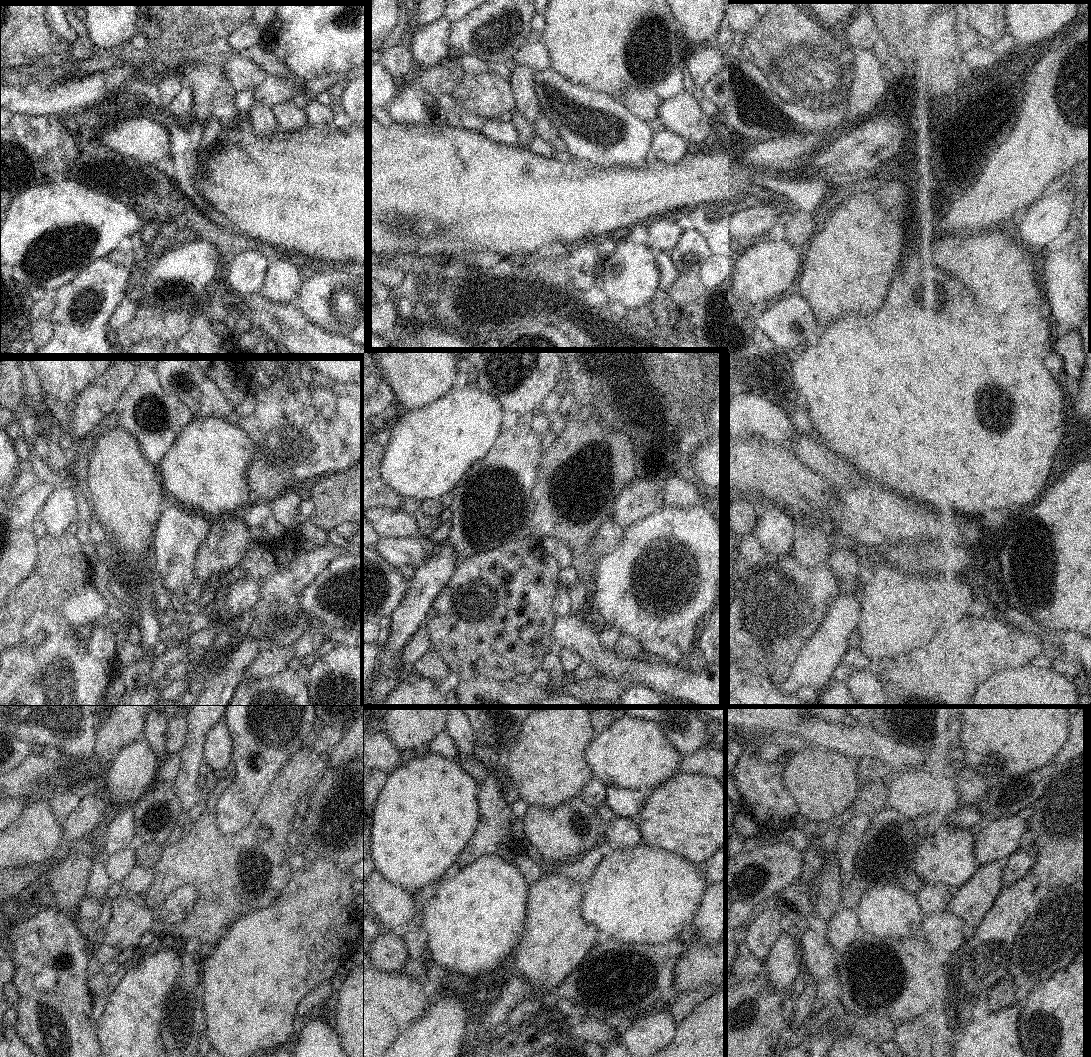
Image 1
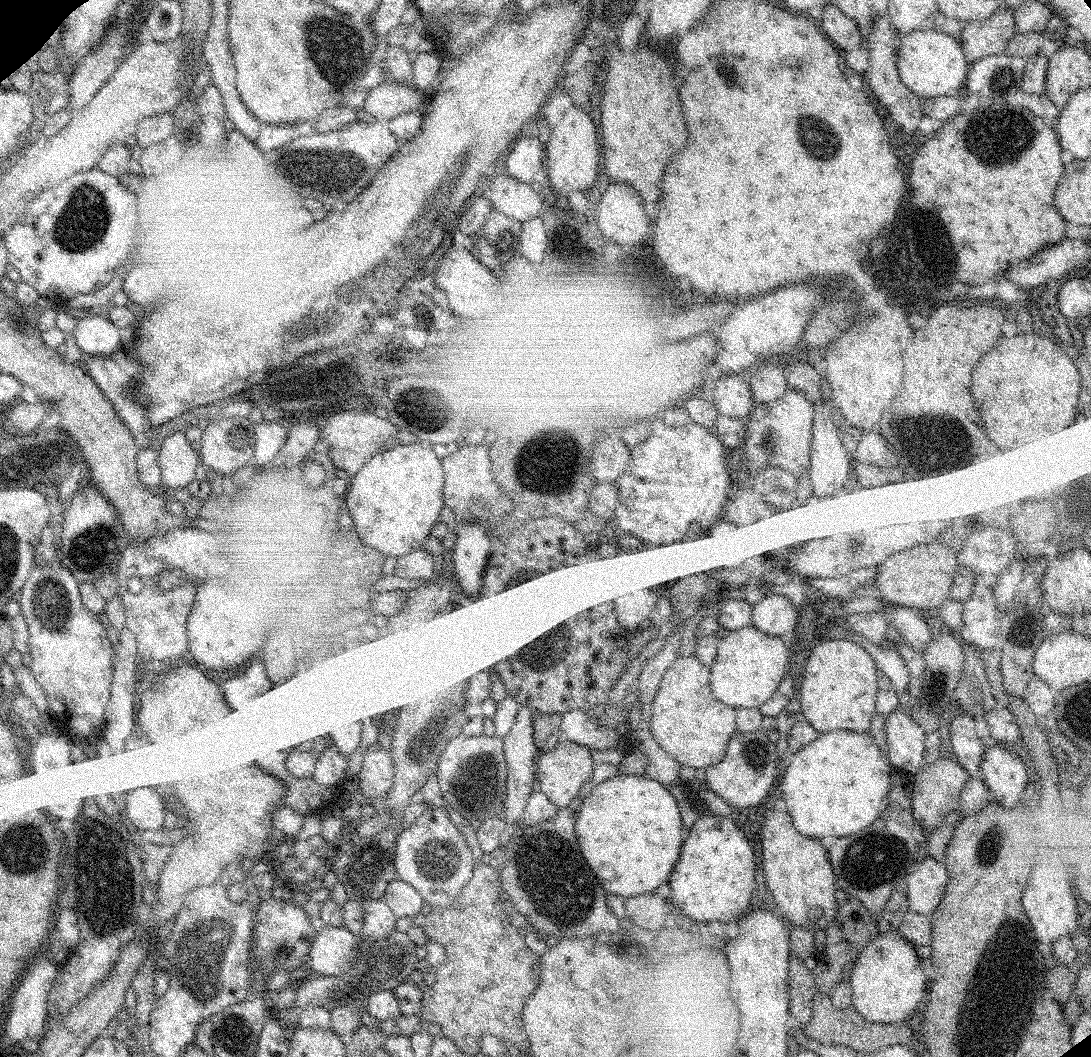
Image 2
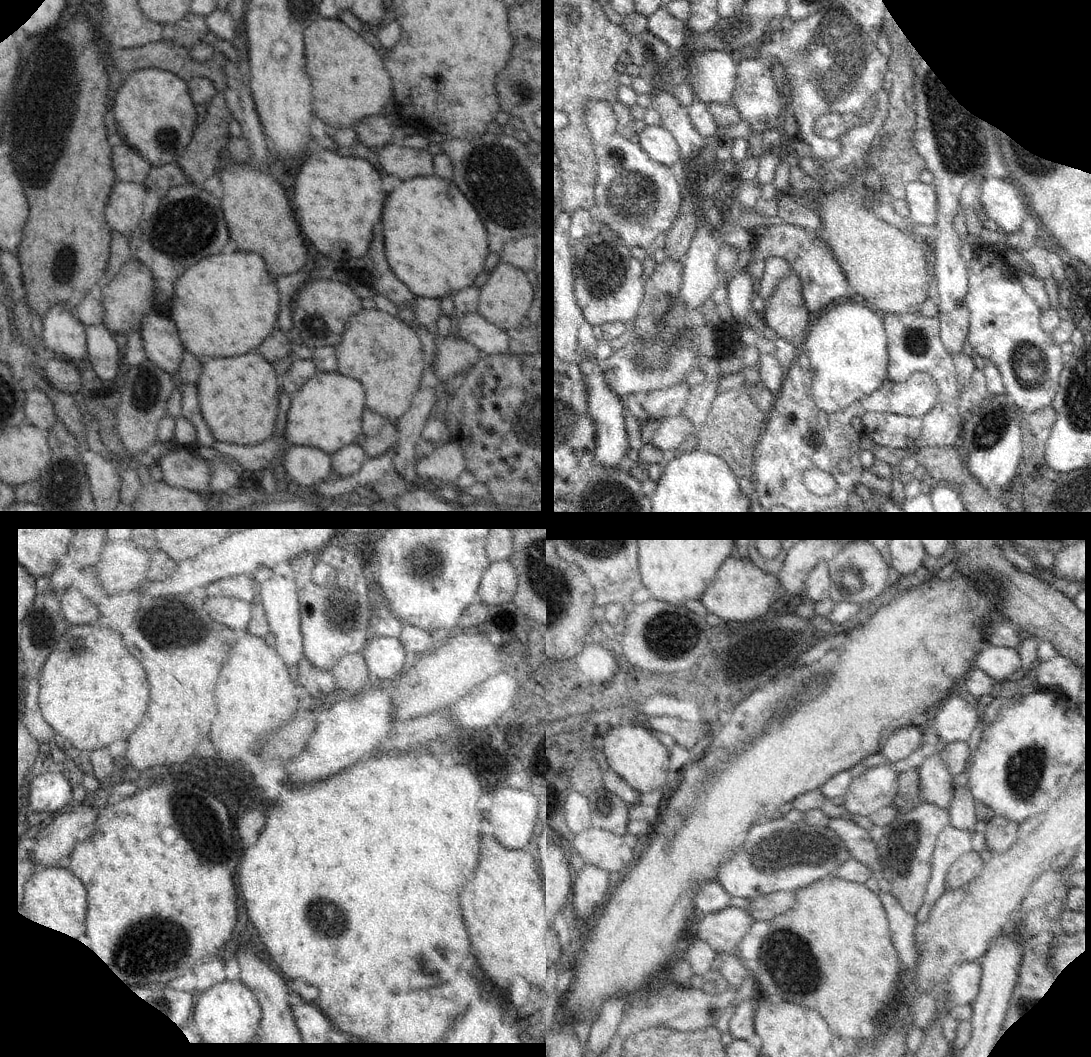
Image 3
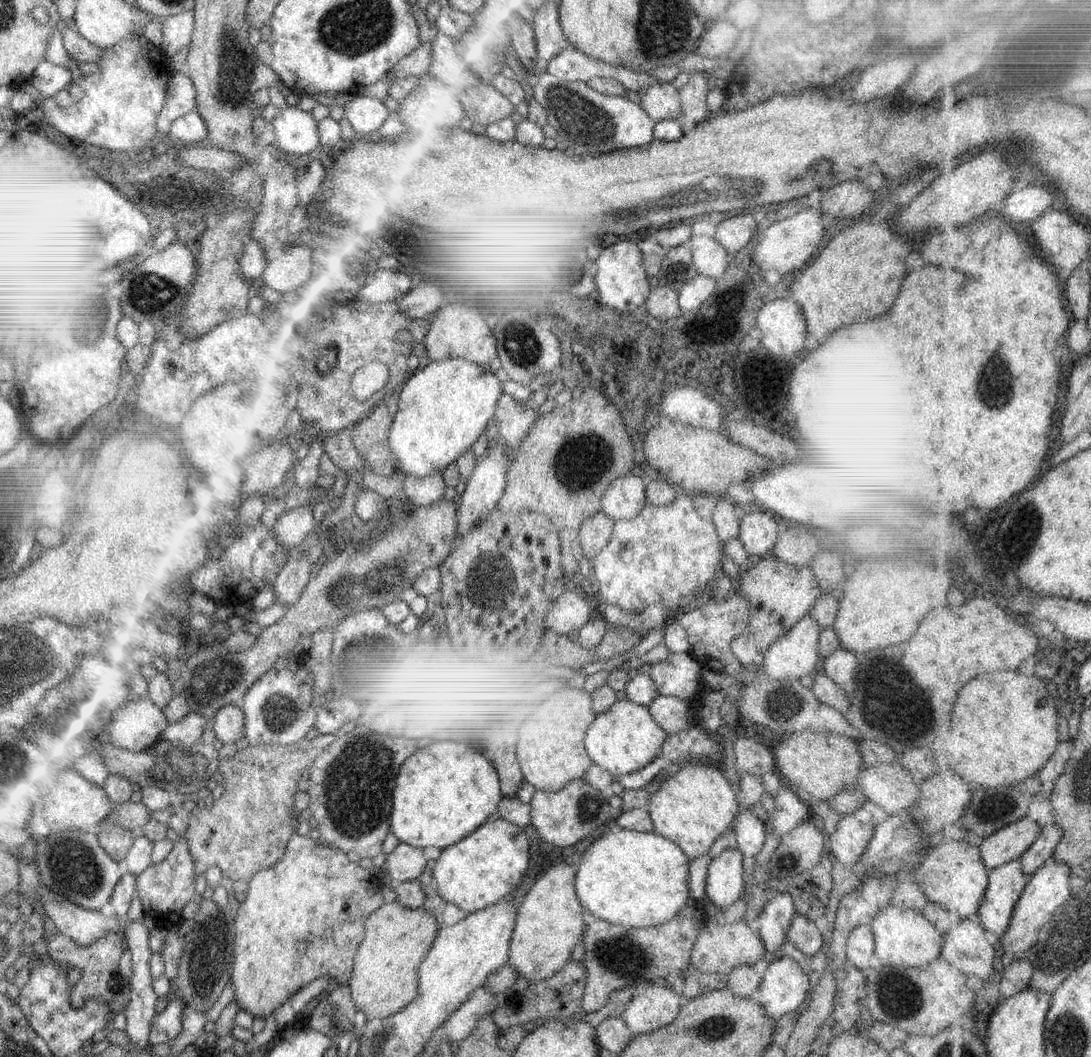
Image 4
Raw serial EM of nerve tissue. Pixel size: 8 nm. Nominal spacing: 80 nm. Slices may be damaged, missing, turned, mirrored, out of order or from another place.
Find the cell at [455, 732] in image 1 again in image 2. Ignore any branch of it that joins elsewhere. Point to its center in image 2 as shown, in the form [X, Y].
[578, 727]

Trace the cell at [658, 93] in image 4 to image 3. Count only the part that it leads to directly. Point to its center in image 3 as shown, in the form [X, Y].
[723, 929]

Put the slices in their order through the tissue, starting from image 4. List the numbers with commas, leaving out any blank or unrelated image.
4, 2, 3, 1

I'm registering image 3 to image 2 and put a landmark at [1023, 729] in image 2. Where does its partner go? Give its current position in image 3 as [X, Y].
[47, 374]

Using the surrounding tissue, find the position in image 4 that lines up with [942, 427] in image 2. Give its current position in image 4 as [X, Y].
[917, 700]

